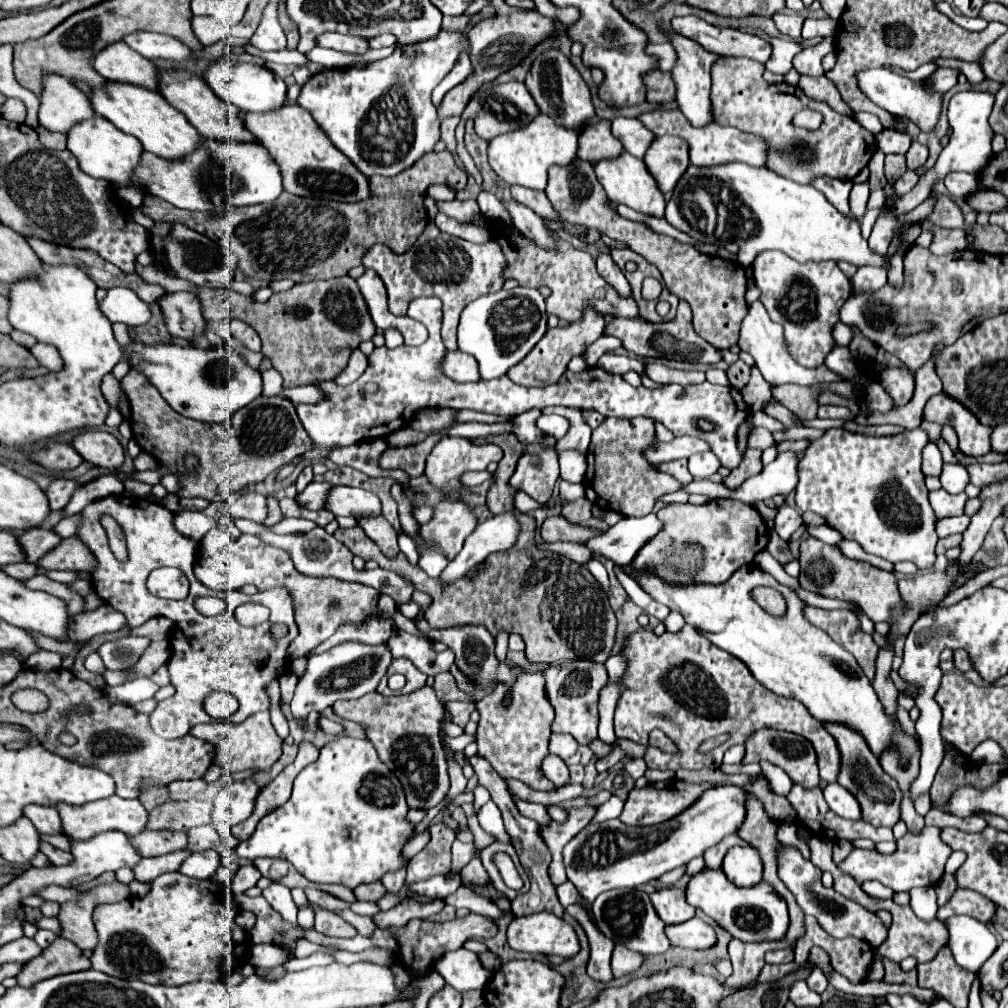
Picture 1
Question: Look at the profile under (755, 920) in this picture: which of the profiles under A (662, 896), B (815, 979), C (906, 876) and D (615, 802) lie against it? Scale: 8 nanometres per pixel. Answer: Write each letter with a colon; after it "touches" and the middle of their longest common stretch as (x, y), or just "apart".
A: touches (687, 901)
B: apart
C: apart
D: apart

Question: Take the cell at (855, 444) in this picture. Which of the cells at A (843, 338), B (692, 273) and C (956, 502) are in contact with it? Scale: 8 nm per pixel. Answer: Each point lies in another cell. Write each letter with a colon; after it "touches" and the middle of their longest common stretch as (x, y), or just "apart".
A: apart
B: apart
C: touches (931, 506)

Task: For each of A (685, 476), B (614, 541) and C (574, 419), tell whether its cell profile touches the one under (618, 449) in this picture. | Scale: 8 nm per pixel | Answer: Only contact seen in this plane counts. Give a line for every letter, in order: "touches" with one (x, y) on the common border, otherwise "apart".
A: touches (670, 474)
B: touches (637, 516)
C: touches (589, 441)

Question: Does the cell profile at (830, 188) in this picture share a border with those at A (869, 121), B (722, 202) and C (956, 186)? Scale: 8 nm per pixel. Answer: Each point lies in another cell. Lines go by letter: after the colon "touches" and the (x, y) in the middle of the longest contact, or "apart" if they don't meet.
A: apart
B: touches (830, 202)
C: apart

